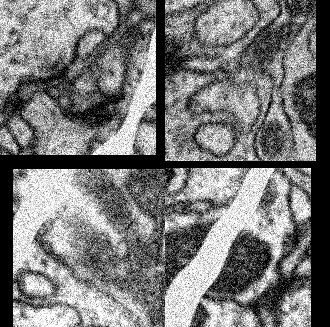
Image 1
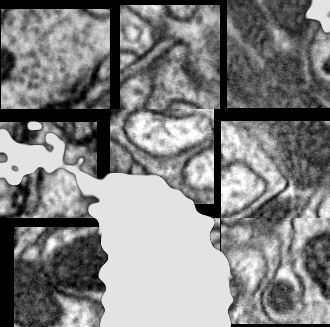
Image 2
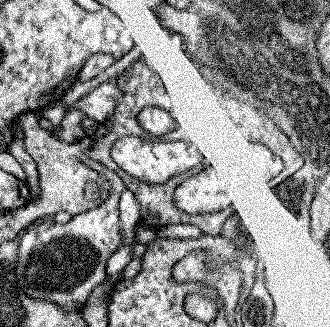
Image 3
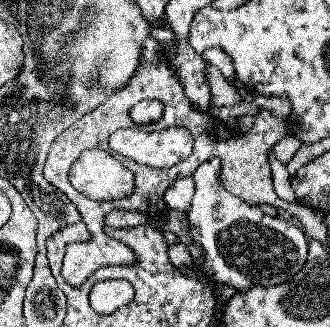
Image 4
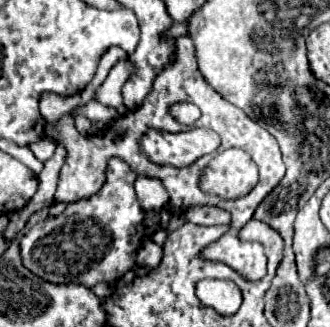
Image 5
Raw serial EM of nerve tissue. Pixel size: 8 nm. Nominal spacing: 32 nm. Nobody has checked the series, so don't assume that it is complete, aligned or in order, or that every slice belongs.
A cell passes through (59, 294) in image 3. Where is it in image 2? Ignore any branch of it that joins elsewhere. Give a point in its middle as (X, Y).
(97, 261)

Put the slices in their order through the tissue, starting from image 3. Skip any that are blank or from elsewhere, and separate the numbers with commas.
3, 2, 1, 4, 5

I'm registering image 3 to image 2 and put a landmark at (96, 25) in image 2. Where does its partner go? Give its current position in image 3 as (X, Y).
(87, 21)

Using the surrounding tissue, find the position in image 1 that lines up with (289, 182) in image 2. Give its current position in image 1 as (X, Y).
(282, 9)

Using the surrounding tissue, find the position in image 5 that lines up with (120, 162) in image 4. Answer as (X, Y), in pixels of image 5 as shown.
(209, 162)

